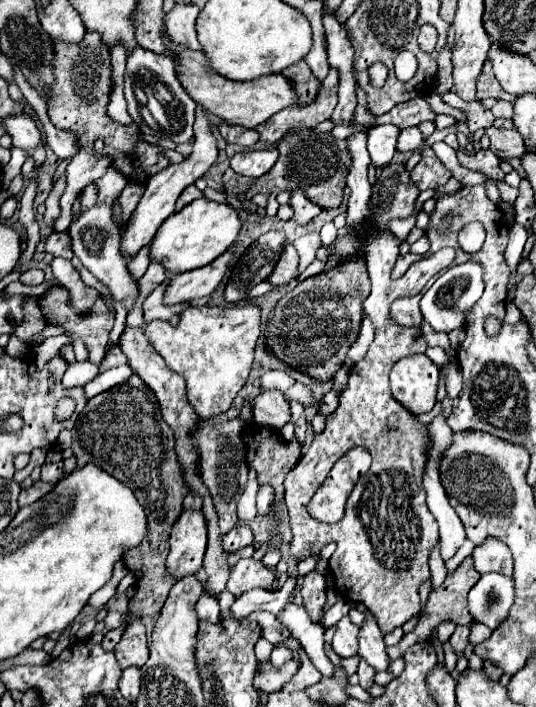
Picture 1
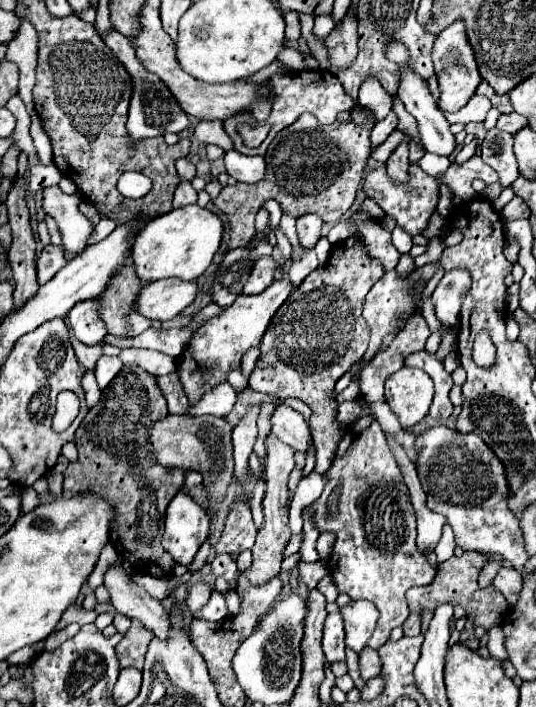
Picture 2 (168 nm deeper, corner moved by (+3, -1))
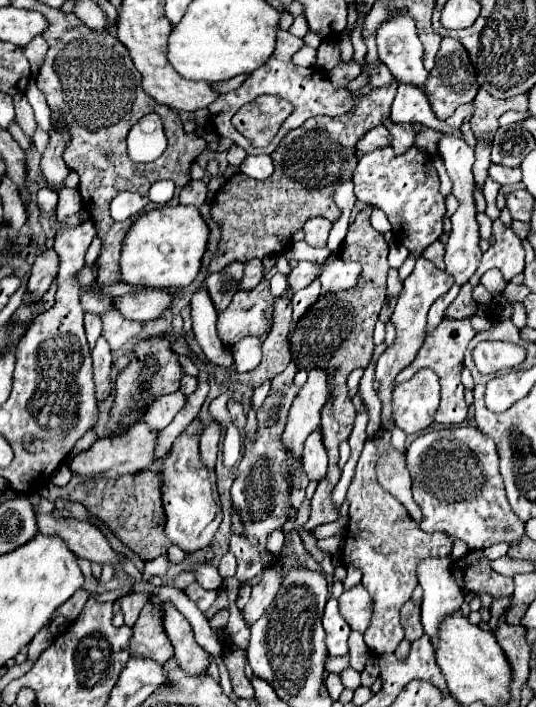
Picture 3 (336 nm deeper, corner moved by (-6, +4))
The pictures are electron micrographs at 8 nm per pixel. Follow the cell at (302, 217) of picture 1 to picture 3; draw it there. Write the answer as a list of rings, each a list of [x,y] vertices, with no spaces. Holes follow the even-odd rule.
[[[317,216],[317,218],[311,218],[307,220],[307,224],[303,226],[303,232],[305,232],[305,242],[311,244],[311,246],[327,246],[327,236],[329,236],[329,230],[331,230],[331,222]]]

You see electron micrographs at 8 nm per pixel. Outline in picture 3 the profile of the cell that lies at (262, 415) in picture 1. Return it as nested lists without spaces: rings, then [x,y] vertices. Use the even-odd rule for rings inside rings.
[[[313,430],[309,434],[309,438],[305,440],[305,448],[303,448],[303,468],[309,476],[309,480],[321,480],[327,472],[327,452],[321,440],[321,430]]]

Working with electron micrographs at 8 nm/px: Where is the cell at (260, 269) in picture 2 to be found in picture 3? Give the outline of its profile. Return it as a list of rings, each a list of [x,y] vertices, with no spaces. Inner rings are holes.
[[[259,258],[245,262],[245,276],[241,280],[241,290],[253,290],[263,280],[263,262]]]

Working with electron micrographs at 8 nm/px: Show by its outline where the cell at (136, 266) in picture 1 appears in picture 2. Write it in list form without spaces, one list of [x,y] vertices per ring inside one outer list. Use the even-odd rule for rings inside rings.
[[[86,371],[82,381],[84,381],[84,391],[86,391],[86,403],[96,405],[98,399],[100,399],[100,389],[98,389],[98,383],[96,383],[94,373],[92,371]]]

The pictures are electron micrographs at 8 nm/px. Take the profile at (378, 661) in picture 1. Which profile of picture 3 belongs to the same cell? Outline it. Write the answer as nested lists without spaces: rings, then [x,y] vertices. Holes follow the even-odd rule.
[[[359,584],[341,594],[339,610],[341,610],[341,616],[347,620],[347,624],[351,626],[351,630],[357,630],[363,634],[369,628],[369,622],[373,616],[373,600],[369,592]]]

